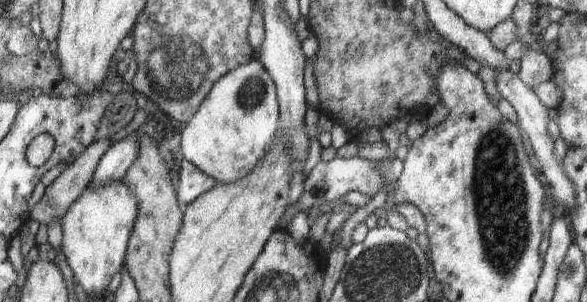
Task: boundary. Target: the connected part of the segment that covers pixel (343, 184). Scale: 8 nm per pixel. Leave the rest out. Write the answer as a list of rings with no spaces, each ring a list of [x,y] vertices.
[[[336,156],[328,162],[321,160],[312,168],[305,179],[300,200],[296,204],[289,203],[282,218],[291,222],[291,219],[299,211],[305,211],[312,206],[320,206],[324,202],[336,201],[340,196],[344,196],[352,190],[374,198],[384,186],[388,189],[390,184],[396,182],[400,178],[400,172],[402,172],[402,161],[398,158],[392,161],[384,159],[379,162],[370,162],[370,160],[358,156],[351,158]]]

